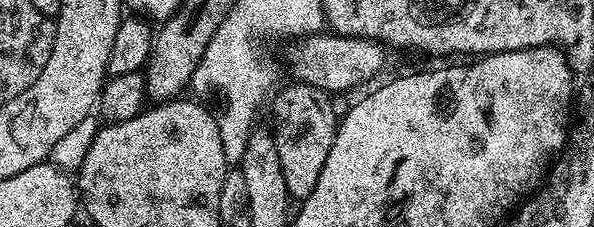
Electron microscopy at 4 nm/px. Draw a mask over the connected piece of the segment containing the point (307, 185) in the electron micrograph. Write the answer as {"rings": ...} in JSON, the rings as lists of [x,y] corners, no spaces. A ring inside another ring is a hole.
{"rings":[[[292,85],[286,90],[276,91],[271,133],[279,152],[290,199],[303,200],[315,192],[319,172],[323,172],[323,164],[327,164],[327,152],[331,152],[331,144],[337,134],[339,118],[333,115],[333,102],[329,99],[332,97],[326,91],[317,86]]]}

